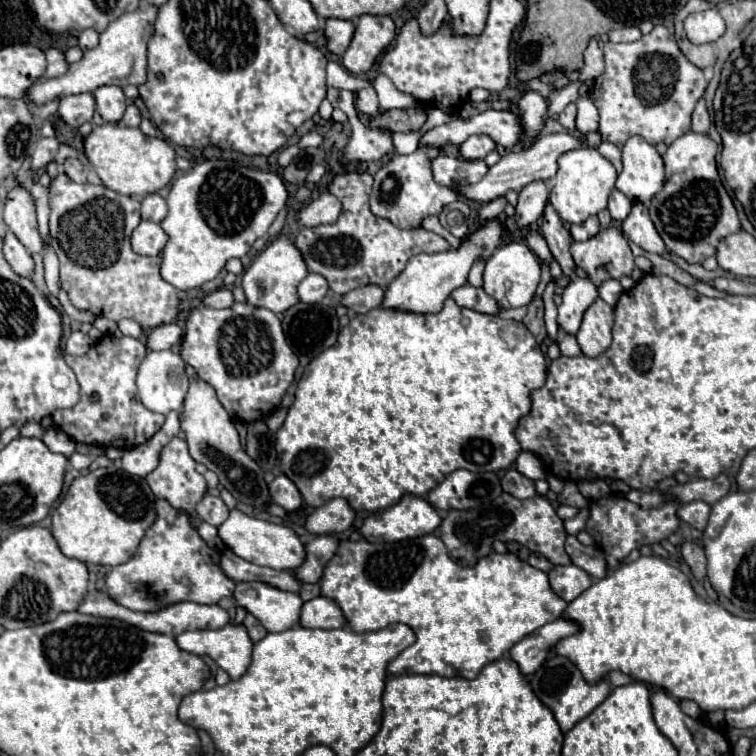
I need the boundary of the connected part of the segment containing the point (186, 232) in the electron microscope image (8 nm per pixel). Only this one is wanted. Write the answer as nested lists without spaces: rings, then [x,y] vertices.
[[[204,159],[196,163],[190,171],[174,179],[168,195],[168,217],[160,223],[168,233],[168,243],[162,255],[162,277],[180,291],[190,291],[212,281],[232,257],[244,257],[258,237],[266,237],[270,225],[274,223],[278,211],[288,201],[288,191],[282,181],[272,171],[262,171],[246,165],[238,165],[226,159]]]

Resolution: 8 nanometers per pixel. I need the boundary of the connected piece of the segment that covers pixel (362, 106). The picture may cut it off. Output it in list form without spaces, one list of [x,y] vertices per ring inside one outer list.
[[[366,87],[366,89],[360,89],[356,93],[356,109],[364,115],[378,113],[378,95],[376,95],[374,87]]]

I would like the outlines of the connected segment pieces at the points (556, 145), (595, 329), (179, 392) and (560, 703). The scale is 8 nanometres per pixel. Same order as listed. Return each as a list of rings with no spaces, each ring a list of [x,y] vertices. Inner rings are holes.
[[[552,133],[552,135],[544,135],[538,137],[528,149],[520,149],[520,151],[512,151],[508,155],[504,155],[494,167],[488,169],[486,177],[474,185],[458,185],[456,191],[460,195],[464,195],[468,201],[476,201],[476,203],[488,203],[500,195],[506,195],[510,189],[514,191],[522,191],[528,183],[536,181],[536,179],[552,179],[556,175],[558,169],[558,157],[566,151],[578,149],[582,147],[582,141],[570,133]]]
[[[596,299],[584,313],[580,331],[576,333],[578,345],[586,357],[602,355],[612,343],[612,309],[602,299]]]
[[[150,351],[136,377],[138,395],[144,407],[156,413],[182,409],[184,395],[188,393],[188,375],[184,361],[174,351]]]
[[[552,653],[544,661],[544,665],[534,675],[528,677],[528,681],[530,681],[536,697],[546,707],[552,709],[562,733],[570,731],[570,727],[574,727],[580,719],[590,715],[590,711],[594,711],[594,707],[598,707],[606,699],[606,695],[610,695],[610,683],[606,679],[600,679],[596,683],[588,683],[582,677],[580,669],[568,657],[562,657],[562,655],[556,655],[556,653]]]

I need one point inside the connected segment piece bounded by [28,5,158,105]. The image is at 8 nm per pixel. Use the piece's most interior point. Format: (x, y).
(119, 59)

